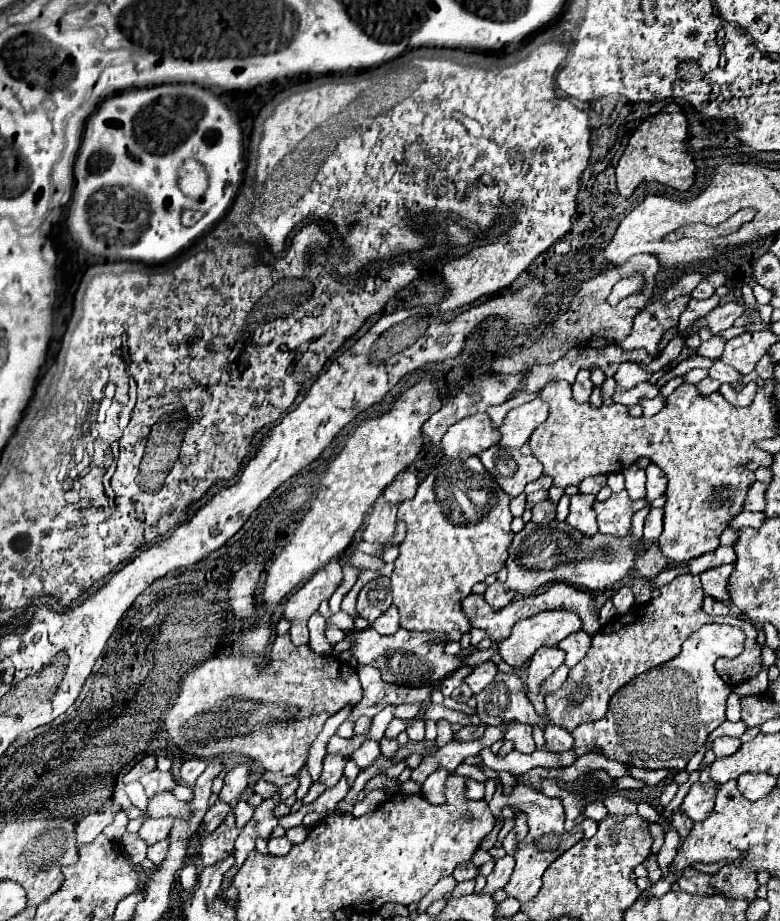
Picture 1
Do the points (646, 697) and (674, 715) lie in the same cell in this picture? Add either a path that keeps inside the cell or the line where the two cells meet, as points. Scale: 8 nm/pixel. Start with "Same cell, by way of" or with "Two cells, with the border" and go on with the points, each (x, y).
Same cell, by way of (659, 708)

